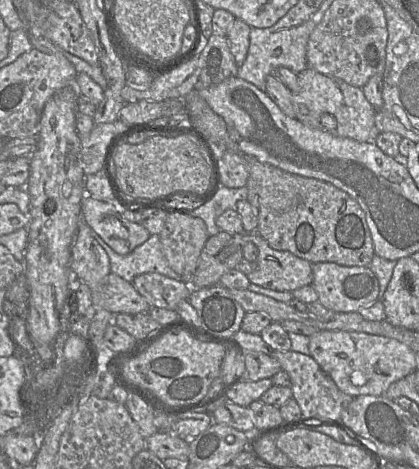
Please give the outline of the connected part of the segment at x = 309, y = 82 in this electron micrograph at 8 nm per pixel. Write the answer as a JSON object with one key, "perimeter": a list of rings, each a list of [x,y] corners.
{"perimeter":[[[307,67],[298,75],[299,92],[293,93],[296,118],[307,126],[328,131],[336,136],[359,142],[373,142],[380,132],[376,129],[376,110],[361,87],[331,77]]]}

